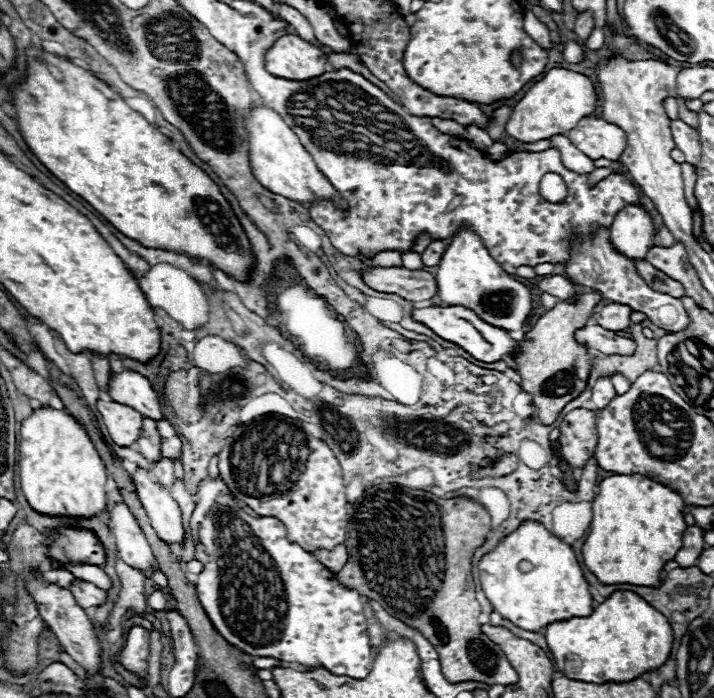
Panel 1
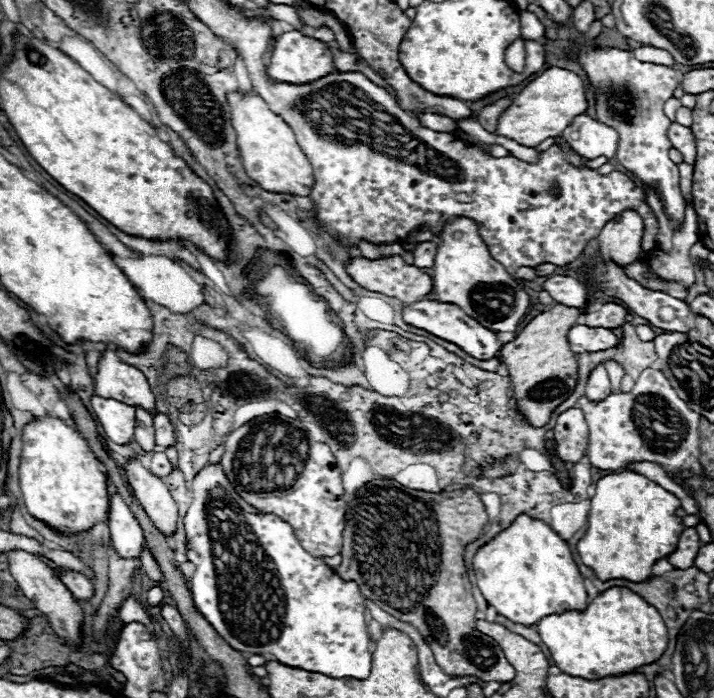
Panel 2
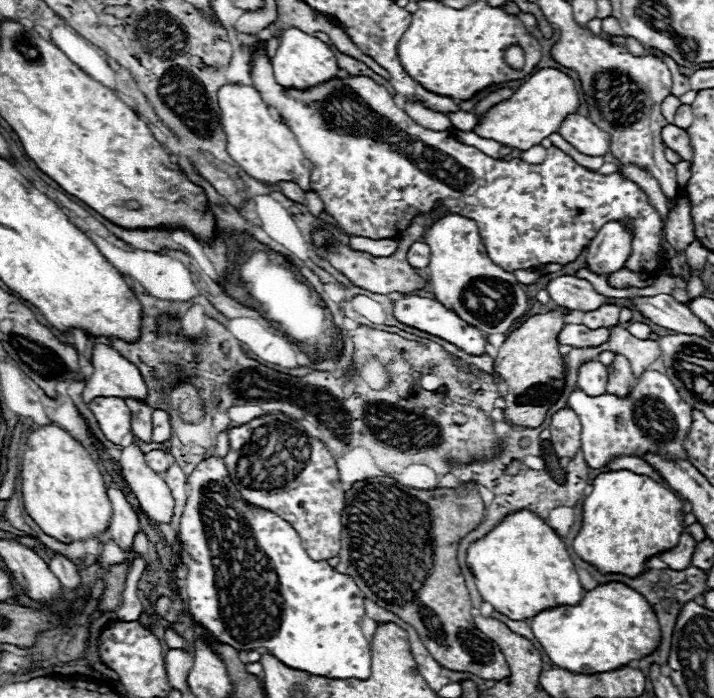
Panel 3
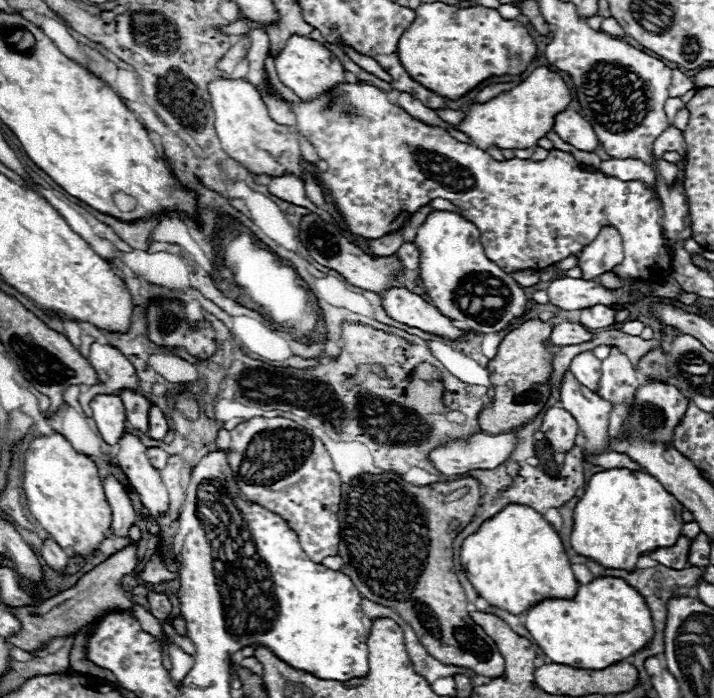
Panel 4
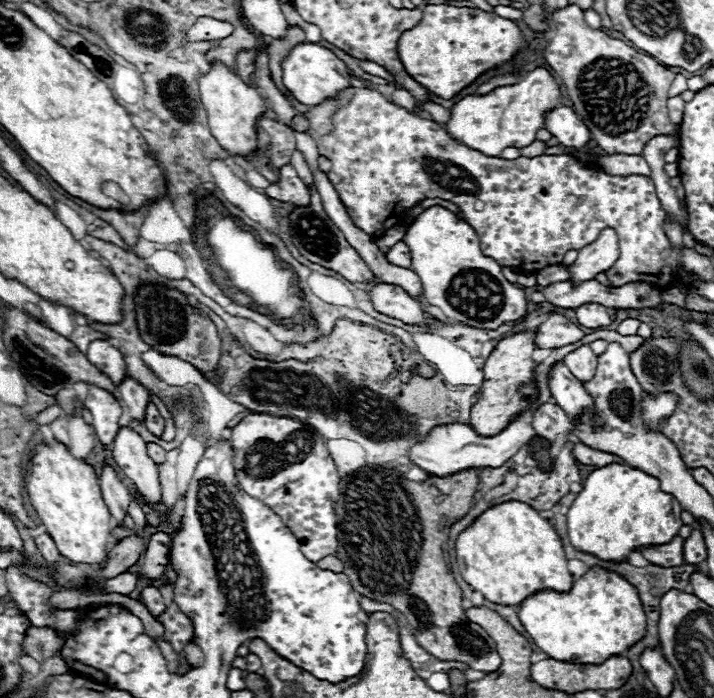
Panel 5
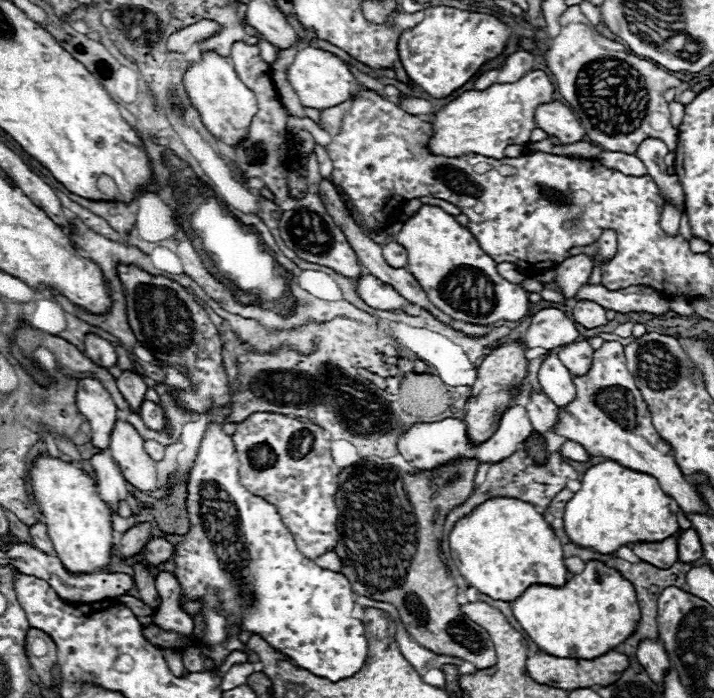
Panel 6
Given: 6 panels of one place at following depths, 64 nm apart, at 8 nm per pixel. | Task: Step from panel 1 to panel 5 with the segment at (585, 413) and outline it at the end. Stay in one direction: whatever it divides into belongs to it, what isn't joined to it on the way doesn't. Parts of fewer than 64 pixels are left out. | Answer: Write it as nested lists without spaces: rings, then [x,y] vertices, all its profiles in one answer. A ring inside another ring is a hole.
[[[546,402],[546,404],[540,404],[536,410],[534,410],[534,416],[532,416],[532,426],[536,430],[538,436],[546,438],[546,440],[554,440],[558,434],[562,436],[568,436],[570,430],[574,428],[570,416],[556,404],[552,402]]]

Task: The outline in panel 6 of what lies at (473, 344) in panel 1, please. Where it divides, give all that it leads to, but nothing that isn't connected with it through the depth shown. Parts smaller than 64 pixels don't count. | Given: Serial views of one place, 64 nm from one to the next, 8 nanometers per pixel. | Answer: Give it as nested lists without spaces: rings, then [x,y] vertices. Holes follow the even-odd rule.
[[[372,274],[356,278],[356,292],[368,306],[378,310],[402,310],[402,306],[408,304],[392,286],[376,280]]]

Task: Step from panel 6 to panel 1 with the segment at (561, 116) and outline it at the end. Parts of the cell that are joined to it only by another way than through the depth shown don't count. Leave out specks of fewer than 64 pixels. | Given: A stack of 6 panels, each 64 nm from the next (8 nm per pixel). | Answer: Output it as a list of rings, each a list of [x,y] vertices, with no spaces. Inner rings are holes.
[[[594,116],[582,118],[572,130],[566,132],[566,136],[582,154],[592,160],[618,160],[626,146],[626,134],[618,126],[612,126]]]

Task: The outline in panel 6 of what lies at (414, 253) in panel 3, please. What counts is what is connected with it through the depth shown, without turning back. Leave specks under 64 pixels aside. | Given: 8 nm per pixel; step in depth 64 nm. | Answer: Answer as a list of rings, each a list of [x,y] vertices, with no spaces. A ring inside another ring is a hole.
[[[388,242],[382,246],[382,256],[392,268],[406,268],[408,264],[408,254],[398,242]]]

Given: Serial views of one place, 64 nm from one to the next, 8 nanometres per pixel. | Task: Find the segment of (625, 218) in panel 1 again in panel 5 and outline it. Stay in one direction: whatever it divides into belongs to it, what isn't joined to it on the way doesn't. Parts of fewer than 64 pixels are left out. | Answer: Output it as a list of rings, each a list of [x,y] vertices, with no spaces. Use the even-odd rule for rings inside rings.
[[[604,228],[600,232],[598,240],[584,246],[578,252],[576,262],[566,266],[566,270],[570,272],[570,282],[574,286],[578,286],[580,282],[592,280],[598,272],[608,270],[616,262],[618,256],[620,256],[618,236],[616,236],[616,232],[612,228]]]

